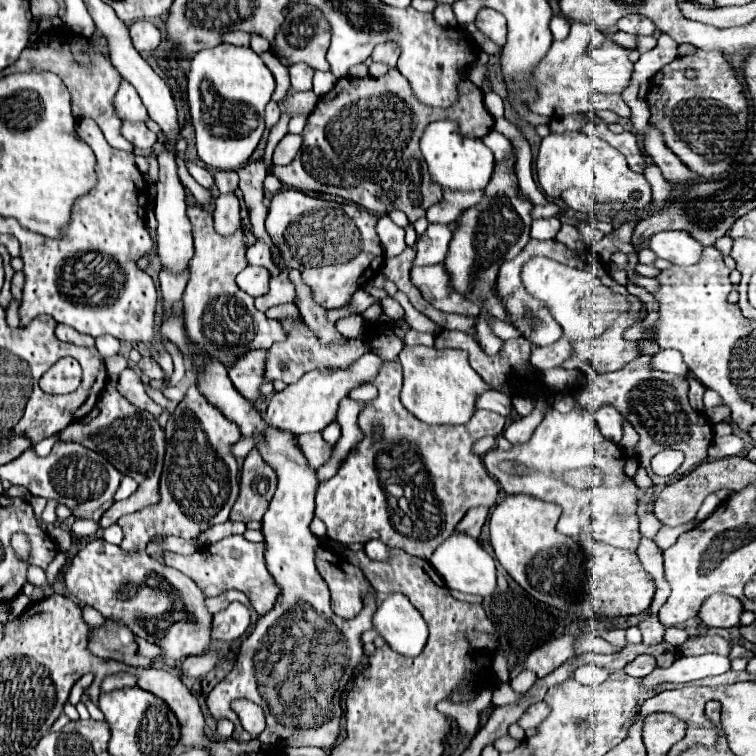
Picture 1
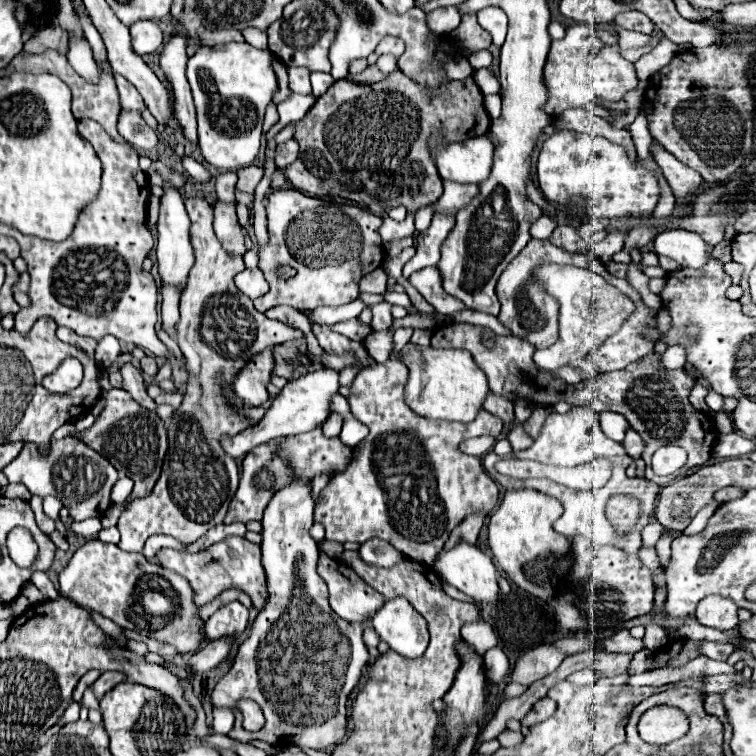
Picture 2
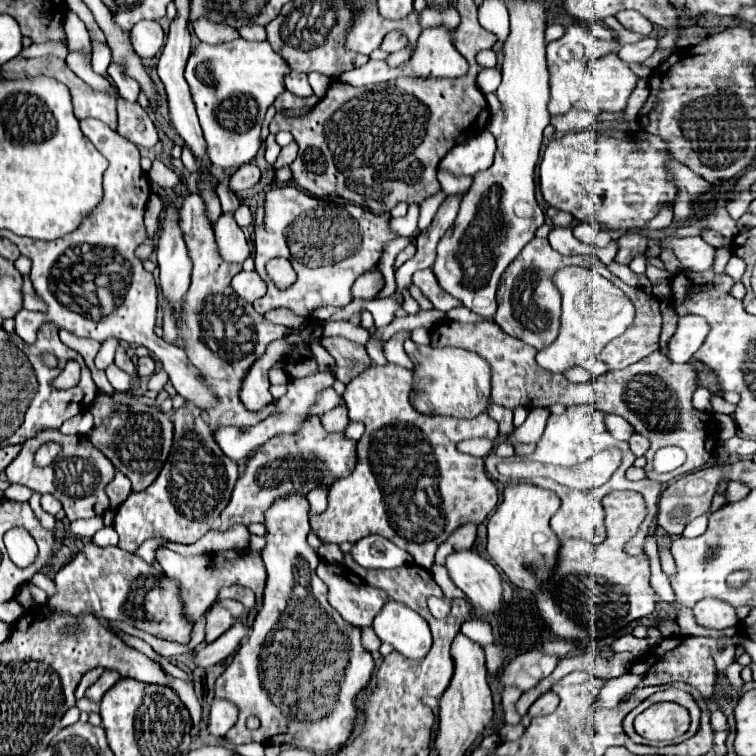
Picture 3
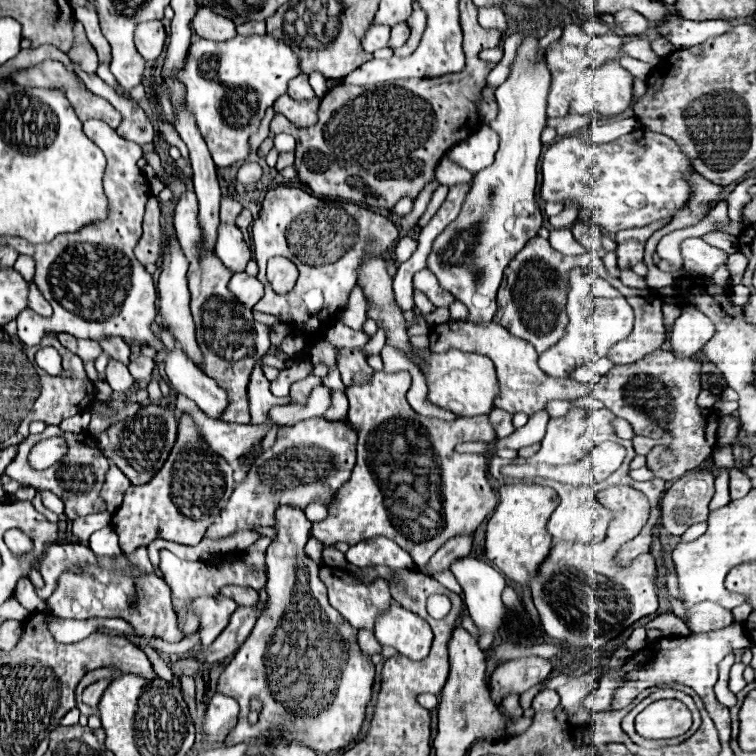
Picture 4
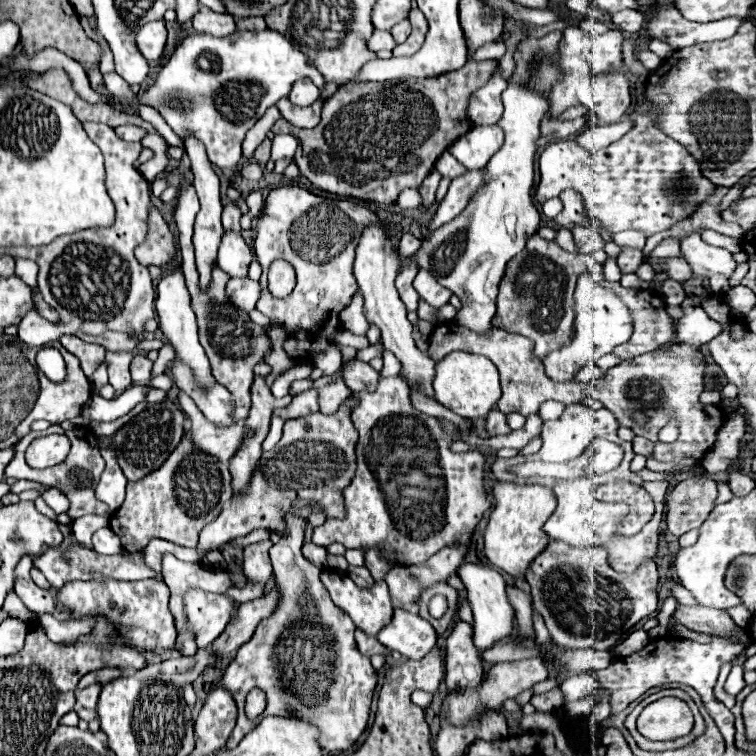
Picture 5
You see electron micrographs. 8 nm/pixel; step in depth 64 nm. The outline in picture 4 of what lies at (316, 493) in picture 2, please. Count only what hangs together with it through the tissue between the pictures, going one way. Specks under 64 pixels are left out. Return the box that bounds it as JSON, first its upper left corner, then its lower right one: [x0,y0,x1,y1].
[306,502,328,522]

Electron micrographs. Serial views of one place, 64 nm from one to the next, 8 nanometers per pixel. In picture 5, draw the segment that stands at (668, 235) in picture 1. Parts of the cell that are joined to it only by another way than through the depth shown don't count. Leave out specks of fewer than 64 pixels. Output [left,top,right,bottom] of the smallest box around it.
[682,234,736,278]

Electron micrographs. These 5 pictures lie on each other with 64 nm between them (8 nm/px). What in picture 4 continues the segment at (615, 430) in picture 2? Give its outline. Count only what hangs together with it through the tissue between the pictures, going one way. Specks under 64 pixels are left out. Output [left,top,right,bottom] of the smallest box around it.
[614,418,634,440]

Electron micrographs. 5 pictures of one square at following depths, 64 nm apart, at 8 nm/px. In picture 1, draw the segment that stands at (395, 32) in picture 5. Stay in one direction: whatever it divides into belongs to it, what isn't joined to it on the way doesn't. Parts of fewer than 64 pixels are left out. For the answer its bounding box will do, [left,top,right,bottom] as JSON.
[372,42,400,68]

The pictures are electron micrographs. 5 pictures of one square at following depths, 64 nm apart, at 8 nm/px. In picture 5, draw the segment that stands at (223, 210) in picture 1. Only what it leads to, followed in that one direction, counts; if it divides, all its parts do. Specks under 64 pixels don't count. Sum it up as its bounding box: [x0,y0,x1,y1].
[218,232,254,278]

